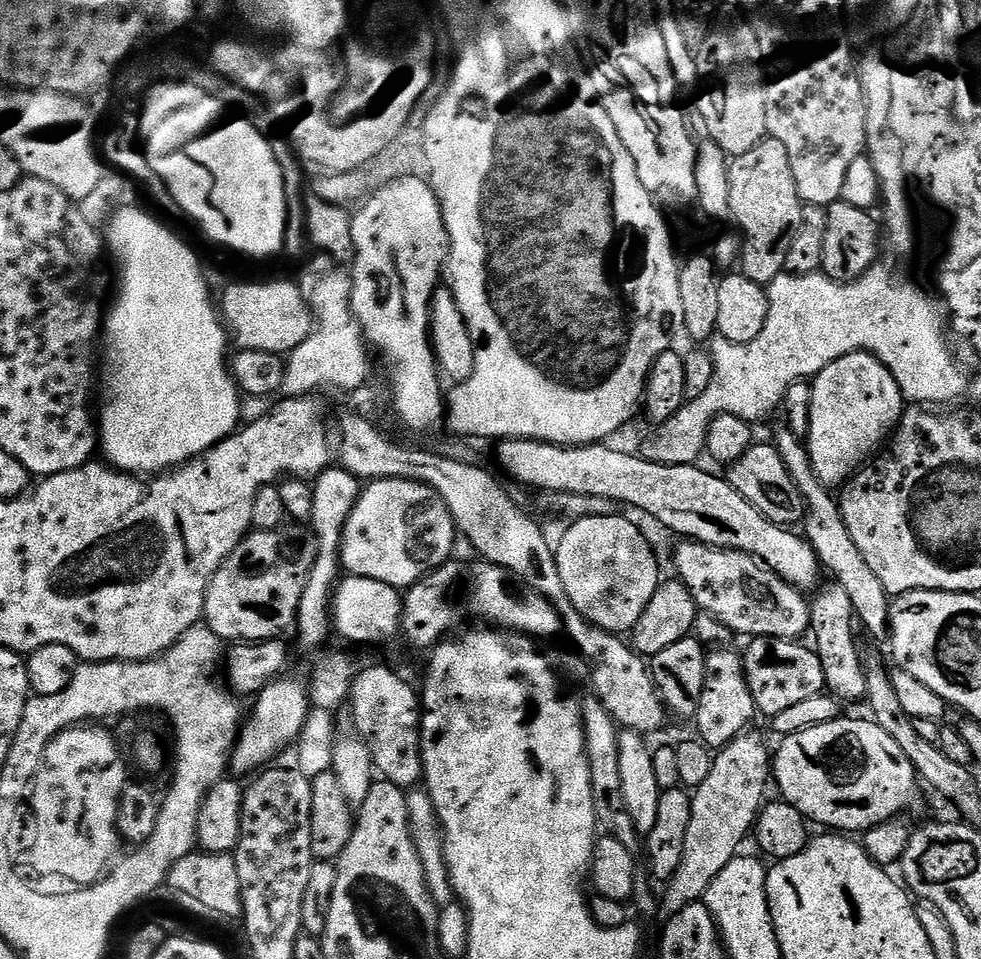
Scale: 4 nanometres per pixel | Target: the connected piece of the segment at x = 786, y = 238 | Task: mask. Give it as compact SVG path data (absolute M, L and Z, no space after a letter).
M765 138L754 146L754 150L746 150L746 154L735 157L729 163L728 177L728 210L731 219L736 219L742 237L738 248L739 271L750 282L767 286L784 272L790 242L794 242L794 234L798 234L798 226L802 226L805 203L798 194L794 170L790 170L790 154L786 154L786 146L782 146L782 142Z

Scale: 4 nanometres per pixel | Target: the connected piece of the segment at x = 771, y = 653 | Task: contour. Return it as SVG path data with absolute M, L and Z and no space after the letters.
M757 636L751 641L748 649L743 649L744 673L754 694L757 713L761 717L771 718L782 714L790 706L806 698L814 698L825 691L822 662L818 654L804 642L783 640L773 636Z

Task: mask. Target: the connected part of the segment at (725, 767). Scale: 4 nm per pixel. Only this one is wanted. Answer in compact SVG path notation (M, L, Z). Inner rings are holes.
M745 732L738 738L731 740L726 747L719 749L713 757L712 766L708 778L693 791L690 825L686 830L686 838L683 839L682 860L678 870L675 871L668 884L678 886L682 900L686 905L695 904L703 899L706 890L711 882L725 869L733 858L741 851L741 844L747 834L755 827L756 819L763 807L765 798L764 792L771 779L770 750L764 746L760 737Z

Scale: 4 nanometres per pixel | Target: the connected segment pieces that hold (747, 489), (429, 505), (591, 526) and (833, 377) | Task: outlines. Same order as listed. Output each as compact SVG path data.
M753 443L752 447L746 450L746 454L738 458L738 462L727 465L726 479L730 486L734 486L734 490L738 490L738 494L742 494L742 498L746 498L746 502L750 502L750 506L758 509L770 522L781 526L796 526L803 521L804 498L779 456L775 443Z
M373 479L361 491L344 527L340 543L343 571L386 582L391 588L407 590L429 572L447 564L453 555L458 531L451 514L447 510L436 512L436 506L436 492L424 484L410 480Z
M619 514L577 519L555 545L558 574L570 602L595 627L613 634L631 633L650 598L661 587L656 556L644 536Z
M845 352L842 358L826 365L811 381L811 386L810 430L806 437L809 458L823 484L840 486L851 480L885 443L886 438L891 437L904 415L906 401L900 393L898 382L894 382L894 374L890 374L884 363L870 352Z

